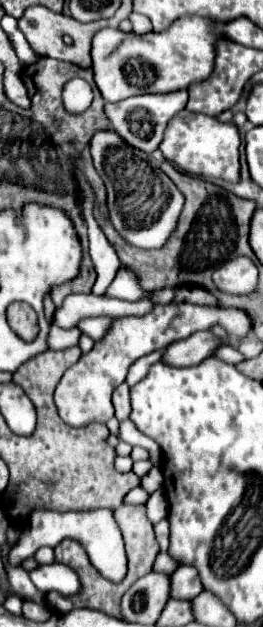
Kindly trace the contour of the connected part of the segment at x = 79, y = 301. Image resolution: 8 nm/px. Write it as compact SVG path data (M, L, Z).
M70 294L62 308L54 314L54 324L60 324L62 328L72 328L80 320L90 316L144 316L152 310L152 302L144 298L144 302L124 302L124 300L112 300L104 296L94 294Z

